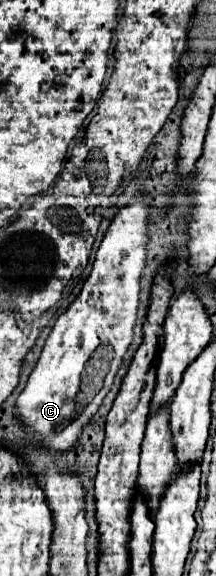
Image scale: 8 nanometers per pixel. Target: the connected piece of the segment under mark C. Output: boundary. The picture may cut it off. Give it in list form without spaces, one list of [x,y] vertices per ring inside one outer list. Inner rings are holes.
[[[134,195],[134,201],[126,207],[120,207],[116,211],[116,215],[112,217],[108,229],[106,229],[106,235],[98,247],[98,253],[96,253],[96,261],[92,265],[92,271],[80,291],[80,295],[76,297],[76,301],[56,319],[44,347],[42,347],[42,355],[34,367],[34,371],[30,373],[28,377],[28,383],[24,387],[24,391],[20,393],[20,397],[16,399],[16,415],[26,423],[30,425],[30,431],[36,433],[38,441],[50,449],[56,449],[56,451],[66,451],[70,449],[78,437],[80,437],[80,431],[82,427],[90,421],[90,417],[98,411],[104,395],[108,393],[112,381],[114,381],[114,375],[122,363],[122,357],[132,341],[132,327],[134,327],[134,321],[136,321],[136,309],[138,309],[138,295],[140,295],[140,277],[142,277],[142,269],[146,265],[146,245],[150,241],[150,235],[148,235],[148,227],[150,227],[150,197],[148,195]],[[100,343],[108,343],[112,345],[114,349],[114,359],[110,363],[110,371],[104,379],[104,385],[102,389],[96,393],[96,397],[86,403],[86,407],[78,413],[78,415],[72,415],[78,407],[78,393],[80,393],[80,377],[82,377],[82,371],[84,371],[84,365],[88,363],[88,359],[92,357],[92,353],[96,351],[96,347]]]

